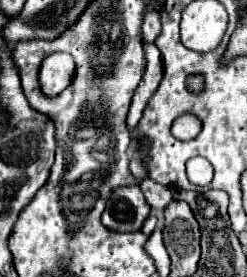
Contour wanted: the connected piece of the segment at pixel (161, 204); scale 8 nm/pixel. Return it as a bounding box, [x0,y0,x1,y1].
[140,179,174,211]

